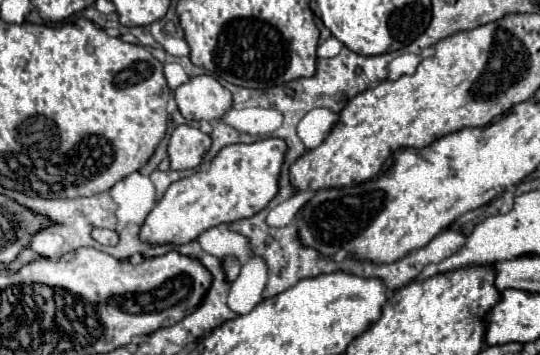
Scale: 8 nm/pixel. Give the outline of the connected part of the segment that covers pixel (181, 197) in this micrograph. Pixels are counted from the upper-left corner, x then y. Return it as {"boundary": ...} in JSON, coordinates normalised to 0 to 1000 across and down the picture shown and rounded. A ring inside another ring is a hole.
{"boundary":[[[487,392],[461,408],[439,403],[413,414],[394,442],[383,482],[365,482],[313,521],[276,611],[269,611],[257,673],[280,696],[306,685],[339,690],[361,679],[391,639],[469,611],[513,549],[513,504],[528,420],[531,408],[520,392]]]}

